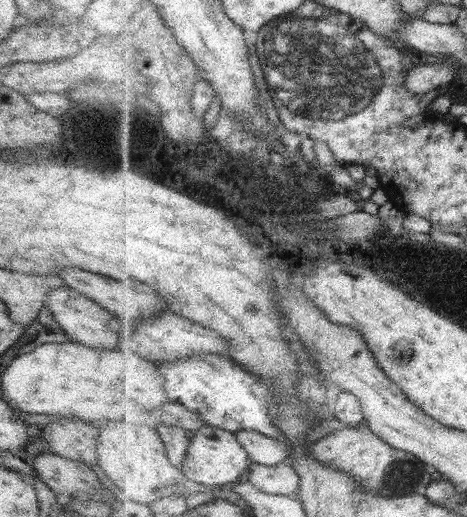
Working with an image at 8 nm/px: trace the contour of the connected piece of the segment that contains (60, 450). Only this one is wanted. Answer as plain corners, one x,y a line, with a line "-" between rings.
54,419
45,427
48,443
56,454
71,461
81,462
96,468
97,445
100,427
96,423
74,423
68,419

